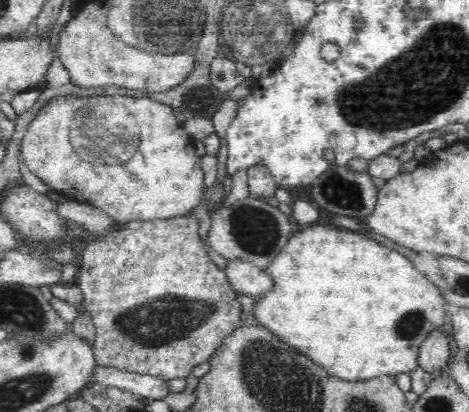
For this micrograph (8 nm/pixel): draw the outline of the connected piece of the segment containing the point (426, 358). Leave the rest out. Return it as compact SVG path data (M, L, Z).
M442 328L432 330L420 346L419 368L436 375L442 367L448 365L449 358L452 355L452 346L452 341L446 336Z

